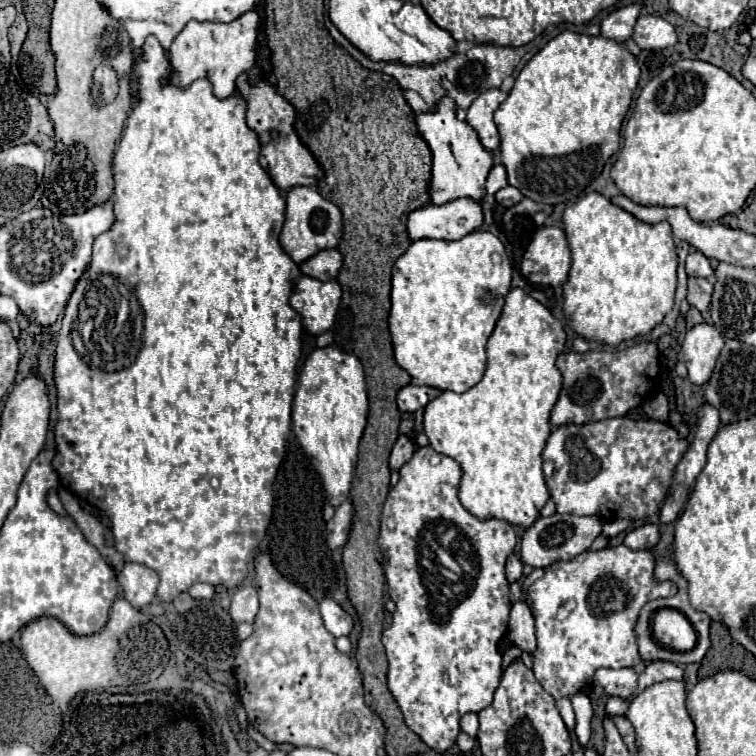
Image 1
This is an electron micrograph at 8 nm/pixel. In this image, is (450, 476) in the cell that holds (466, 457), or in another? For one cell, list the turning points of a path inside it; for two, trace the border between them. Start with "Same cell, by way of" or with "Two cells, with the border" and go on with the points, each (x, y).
Two cells, with the border (430, 445), (434, 450), (453, 458), (460, 465), (462, 477), (460, 478), (458, 488), (458, 498), (468, 512), (471, 512), (482, 521)

